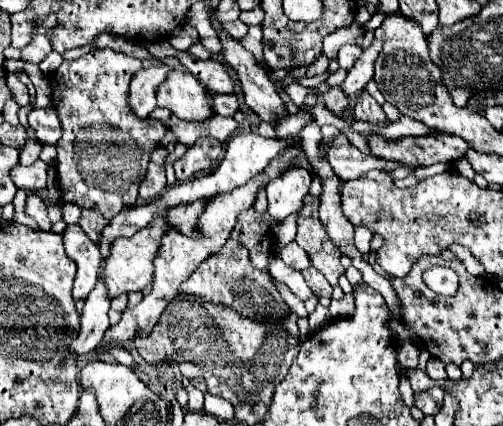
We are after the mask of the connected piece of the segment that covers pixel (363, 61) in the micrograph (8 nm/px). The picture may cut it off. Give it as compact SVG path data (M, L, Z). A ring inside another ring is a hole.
M373 41L373 45L369 49L365 49L363 55L349 69L345 81L341 83L341 89L347 97L355 97L365 89L367 81L373 77L373 63L375 63L379 51L381 51L381 41Z

